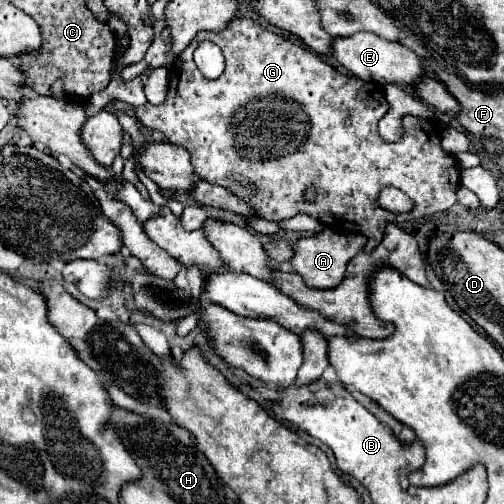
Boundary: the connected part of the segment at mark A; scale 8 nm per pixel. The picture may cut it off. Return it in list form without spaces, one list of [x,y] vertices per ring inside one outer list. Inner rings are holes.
[[[325,229],[319,235],[299,239],[299,243],[293,247],[293,269],[303,277],[305,285],[315,287],[315,289],[333,289],[343,281],[347,261],[357,255],[365,247],[365,237],[361,233],[339,233],[333,229]]]

